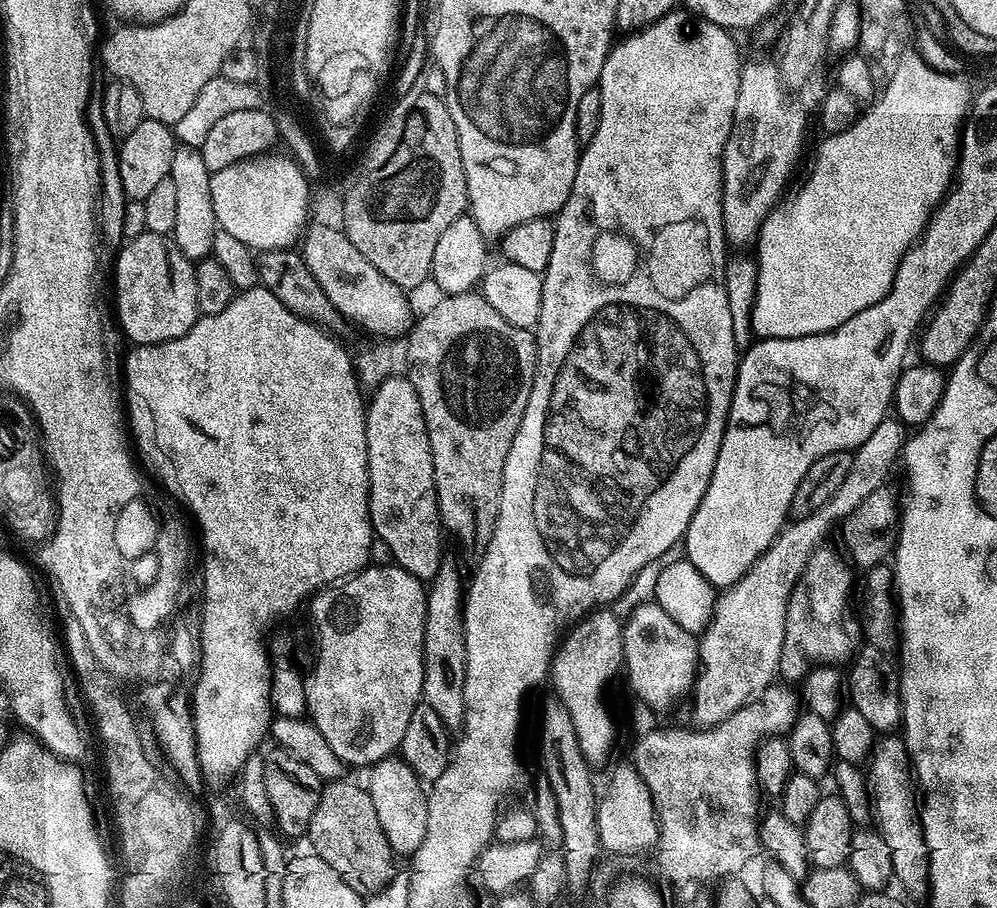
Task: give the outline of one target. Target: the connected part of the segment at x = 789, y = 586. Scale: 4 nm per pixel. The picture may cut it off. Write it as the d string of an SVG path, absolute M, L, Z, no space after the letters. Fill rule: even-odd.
M886 418L882 422L878 422L878 430L874 430L874 434L870 434L870 438L866 438L866 442L862 442L862 446L858 449L855 449L855 451L851 453L852 465L850 466L849 473L846 474L846 478L843 479L841 486L838 487L838 490L834 492L833 496L830 497L820 509L816 509L813 513L809 514L808 517L793 519L791 523L781 528L780 535L777 536L775 542L773 542L773 544L769 546L769 548L767 548L764 553L762 553L761 556L755 560L754 563L752 563L751 570L745 574L745 576L742 577L737 584L731 584L730 587L723 589L723 591L721 591L719 595L715 597L712 618L707 624L707 627L704 628L702 635L698 640L698 664L700 669L694 685L694 696L696 692L696 720L698 723L700 723L697 725L699 725L701 729L712 728L716 724L721 724L721 722L726 718L730 718L730 714L734 714L742 706L746 706L752 700L757 700L759 696L762 695L777 679L779 673L779 656L782 654L784 631L786 630L787 608L788 604L791 602L791 594L804 572L804 567L806 567L807 563L810 562L810 558L815 554L816 549L825 543L824 535L831 530L832 524L839 525L849 516L851 512L858 510L858 506L862 506L862 502L866 502L866 498L870 498L870 494L874 494L874 490L885 487L887 480L884 479L887 478L888 471L890 471L895 464L897 467L898 461L901 459L902 453L904 451L905 439L906 428L899 419Z

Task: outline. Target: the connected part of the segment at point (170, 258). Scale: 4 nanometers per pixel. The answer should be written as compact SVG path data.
M146 230L138 238L127 241L114 260L116 312L133 345L173 340L189 332L198 319L193 261L180 253L175 240L152 231Z

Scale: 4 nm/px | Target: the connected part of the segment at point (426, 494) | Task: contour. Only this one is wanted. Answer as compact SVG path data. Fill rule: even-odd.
M390 375L371 393L366 404L366 446L368 447L368 509L375 539L389 544L390 554L397 568L406 570L422 582L430 582L438 574L445 559L445 537L442 535L440 507L434 482L434 458L430 450L426 418L422 414L422 402L418 402L418 390L414 390L407 375Z

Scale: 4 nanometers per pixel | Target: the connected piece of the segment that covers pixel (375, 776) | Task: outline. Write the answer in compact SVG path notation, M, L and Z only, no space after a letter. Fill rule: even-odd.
M396 754L371 765L369 772L372 773L368 776L366 787L378 813L378 822L382 822L382 834L386 834L386 842L390 842L397 857L411 857L418 846L422 846L422 838L426 838L428 792L425 785L414 774L412 767Z

